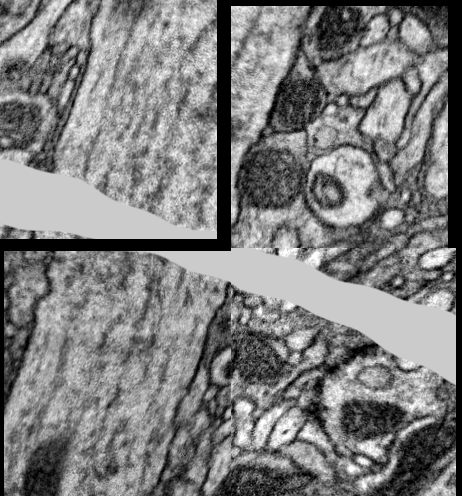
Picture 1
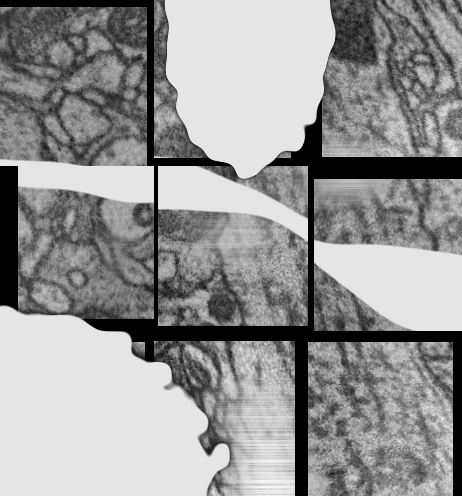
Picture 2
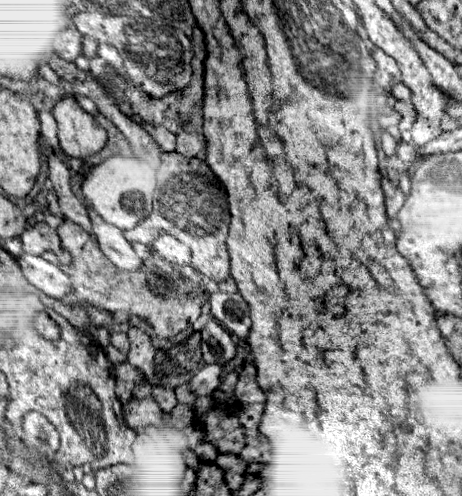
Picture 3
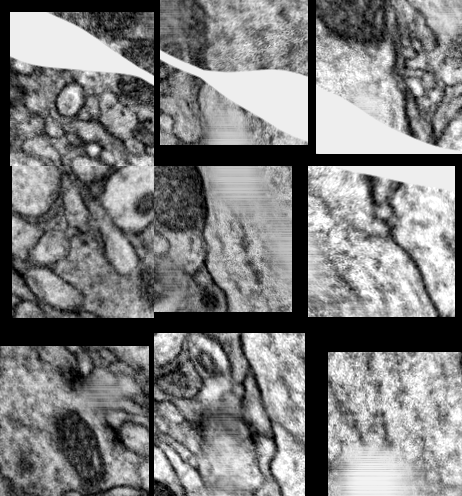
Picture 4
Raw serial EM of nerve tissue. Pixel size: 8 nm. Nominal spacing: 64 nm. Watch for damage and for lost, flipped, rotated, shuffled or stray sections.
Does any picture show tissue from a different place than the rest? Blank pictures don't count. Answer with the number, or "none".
none

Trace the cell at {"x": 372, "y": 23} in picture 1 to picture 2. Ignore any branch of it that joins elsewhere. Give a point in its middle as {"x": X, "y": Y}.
{"x": 95, "y": 45}

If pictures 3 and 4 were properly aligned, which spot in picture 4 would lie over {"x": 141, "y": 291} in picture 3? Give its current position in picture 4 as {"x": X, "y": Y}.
{"x": 139, "y": 299}

